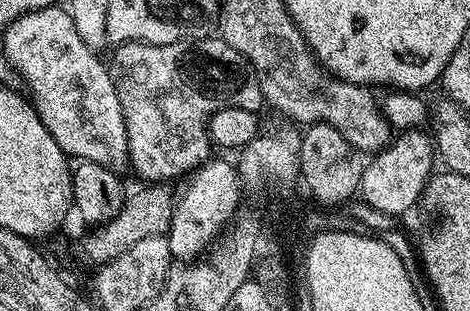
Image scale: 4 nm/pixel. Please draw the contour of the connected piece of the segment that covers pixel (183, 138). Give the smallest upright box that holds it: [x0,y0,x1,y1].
[111,38,262,182]

